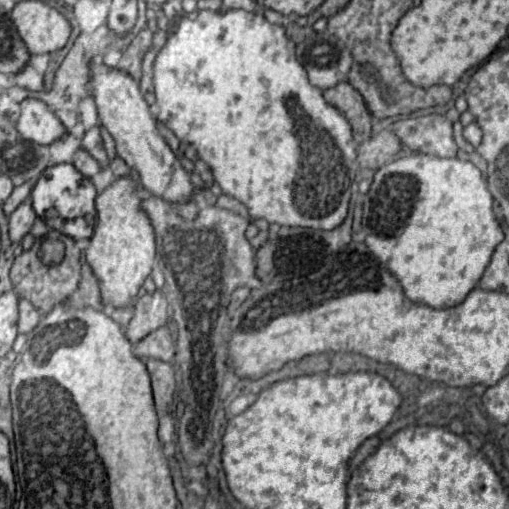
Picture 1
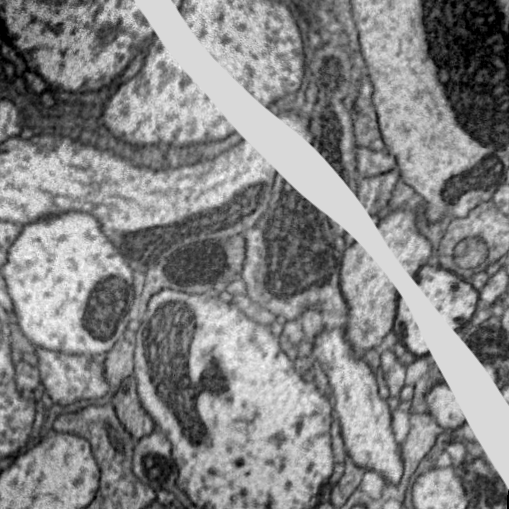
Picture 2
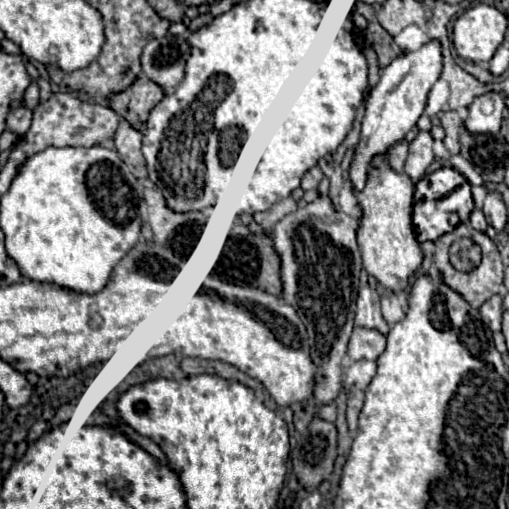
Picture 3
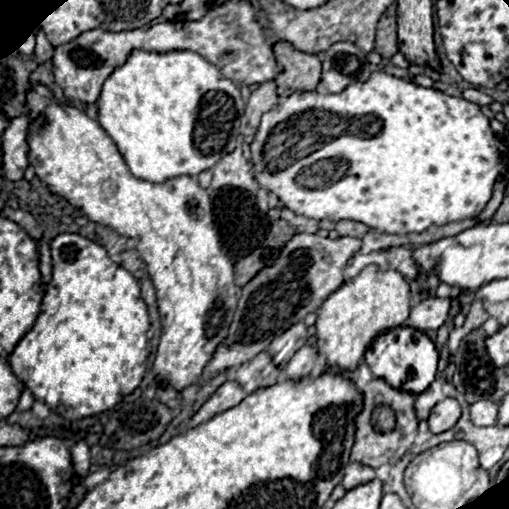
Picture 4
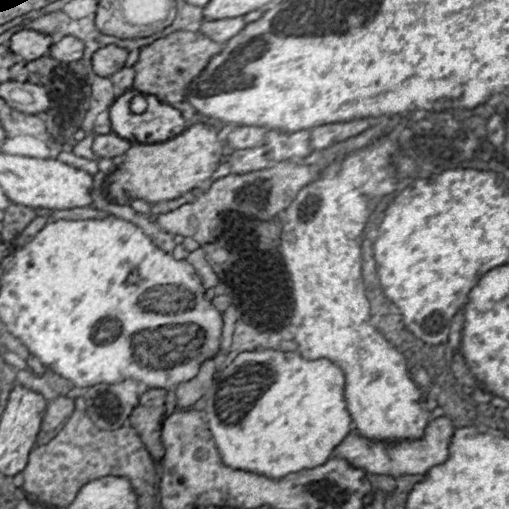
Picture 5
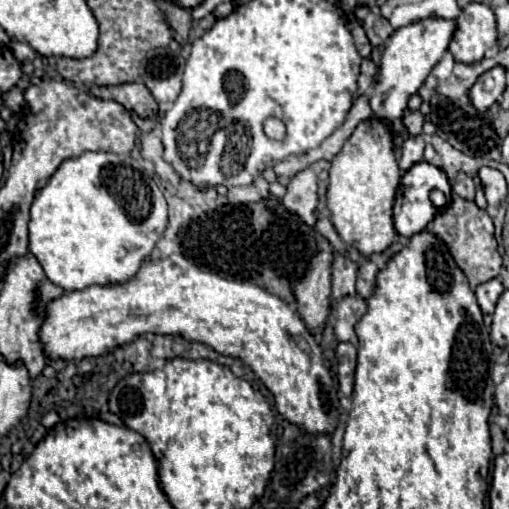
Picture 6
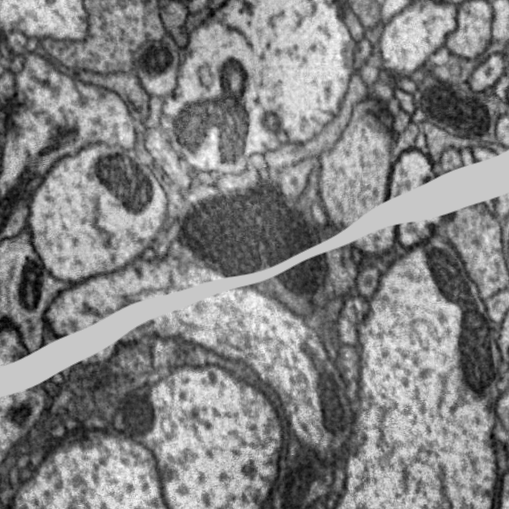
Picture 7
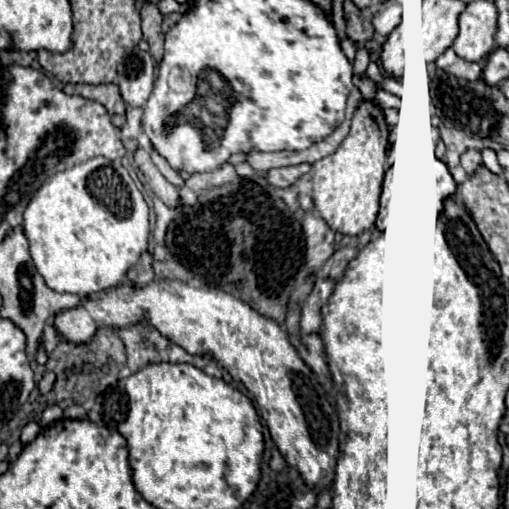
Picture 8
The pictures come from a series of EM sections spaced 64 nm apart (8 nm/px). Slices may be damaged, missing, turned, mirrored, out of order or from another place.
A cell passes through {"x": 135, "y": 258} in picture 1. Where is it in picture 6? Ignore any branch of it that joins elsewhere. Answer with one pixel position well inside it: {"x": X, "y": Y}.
{"x": 363, "y": 181}

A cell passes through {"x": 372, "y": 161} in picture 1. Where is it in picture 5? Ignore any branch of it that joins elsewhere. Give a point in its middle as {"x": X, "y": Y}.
{"x": 186, "y": 393}

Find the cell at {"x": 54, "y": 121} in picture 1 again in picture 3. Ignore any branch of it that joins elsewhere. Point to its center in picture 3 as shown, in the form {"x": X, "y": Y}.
{"x": 491, "y": 122}

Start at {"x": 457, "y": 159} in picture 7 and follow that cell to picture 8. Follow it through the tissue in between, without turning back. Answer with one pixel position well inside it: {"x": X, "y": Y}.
{"x": 471, "y": 161}

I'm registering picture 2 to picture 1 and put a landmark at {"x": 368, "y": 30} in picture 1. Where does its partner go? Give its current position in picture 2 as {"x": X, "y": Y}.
{"x": 120, "y": 491}

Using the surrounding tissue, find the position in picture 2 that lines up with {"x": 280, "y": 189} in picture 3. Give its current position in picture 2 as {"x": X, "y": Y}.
{"x": 253, "y": 335}

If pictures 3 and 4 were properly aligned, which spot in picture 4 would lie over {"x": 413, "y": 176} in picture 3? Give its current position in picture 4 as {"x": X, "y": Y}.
{"x": 412, "y": 320}

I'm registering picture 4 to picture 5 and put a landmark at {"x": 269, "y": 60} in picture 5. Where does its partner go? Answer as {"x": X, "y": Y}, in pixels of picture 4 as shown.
{"x": 313, "y": 445}

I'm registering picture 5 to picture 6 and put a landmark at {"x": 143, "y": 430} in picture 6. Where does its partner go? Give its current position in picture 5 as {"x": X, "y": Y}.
{"x": 457, "y": 301}

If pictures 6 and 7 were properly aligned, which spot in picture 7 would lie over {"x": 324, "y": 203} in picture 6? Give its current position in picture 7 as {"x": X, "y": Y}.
{"x": 322, "y": 199}

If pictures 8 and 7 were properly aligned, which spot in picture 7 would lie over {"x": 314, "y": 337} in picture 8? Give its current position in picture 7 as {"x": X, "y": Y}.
{"x": 351, "y": 344}

